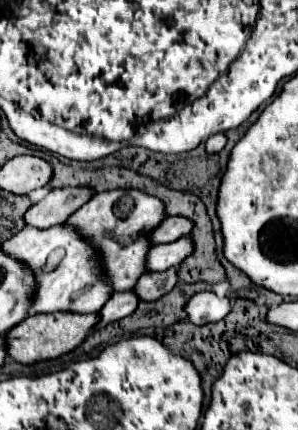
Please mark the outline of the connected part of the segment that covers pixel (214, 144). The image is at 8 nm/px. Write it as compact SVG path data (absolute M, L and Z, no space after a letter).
M217 133L217 135L213 135L213 137L209 137L209 139L205 141L205 151L207 151L207 153L219 153L219 151L225 147L225 143L227 143L225 135L223 135L223 133Z

